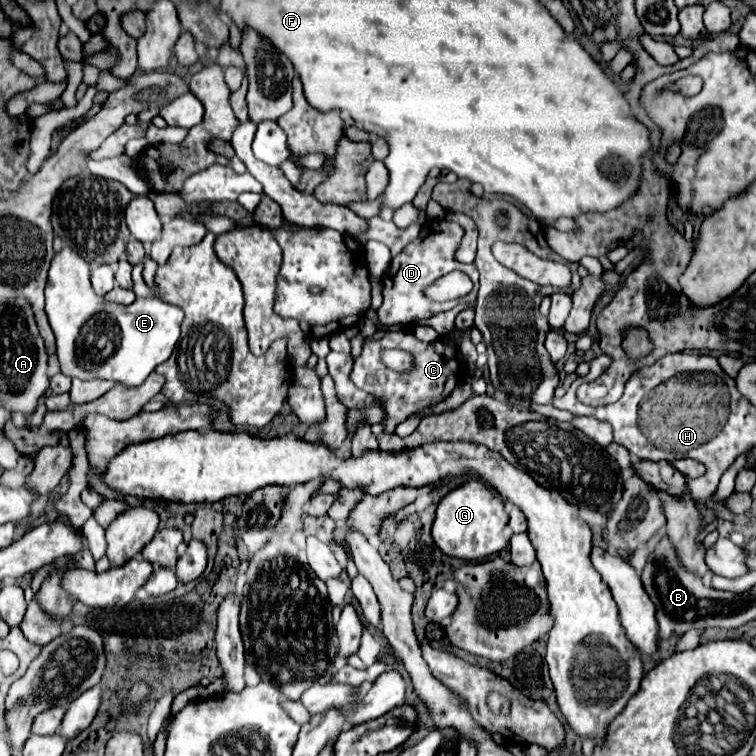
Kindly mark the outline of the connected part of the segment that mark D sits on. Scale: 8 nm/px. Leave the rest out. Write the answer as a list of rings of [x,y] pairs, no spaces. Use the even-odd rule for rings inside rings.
[[[428,219],[420,237],[410,241],[404,251],[392,259],[388,271],[382,275],[382,287],[384,287],[384,303],[382,307],[378,309],[378,317],[380,321],[390,327],[390,325],[410,325],[418,319],[430,319],[432,315],[440,313],[440,311],[448,311],[452,309],[458,301],[446,301],[446,303],[436,303],[432,299],[428,299],[424,295],[424,291],[436,281],[436,277],[442,277],[450,271],[462,271],[466,273],[472,281],[474,281],[474,289],[468,297],[464,297],[464,301],[474,301],[476,299],[476,293],[478,293],[478,269],[476,265],[466,265],[466,263],[460,263],[456,259],[456,251],[462,243],[462,237],[464,237],[464,229],[458,225],[458,223],[452,223],[452,221],[446,221],[446,219]]]

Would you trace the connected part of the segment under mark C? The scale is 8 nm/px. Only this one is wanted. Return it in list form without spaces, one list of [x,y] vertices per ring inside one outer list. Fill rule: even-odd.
[[[388,331],[384,339],[380,341],[364,341],[362,353],[358,359],[354,359],[354,367],[352,367],[352,383],[370,393],[372,397],[376,397],[380,401],[380,407],[384,411],[384,435],[392,435],[394,429],[416,409],[424,407],[424,405],[432,405],[438,403],[442,399],[446,399],[452,389],[460,383],[460,379],[466,375],[466,365],[464,365],[464,357],[460,357],[458,353],[458,369],[454,367],[454,359],[456,353],[450,351],[442,339],[434,341],[434,343],[422,343],[418,341],[412,333],[406,331]],[[386,349],[402,349],[406,353],[412,355],[412,369],[404,371],[404,373],[396,373],[392,369],[388,369],[382,361],[382,351]]]

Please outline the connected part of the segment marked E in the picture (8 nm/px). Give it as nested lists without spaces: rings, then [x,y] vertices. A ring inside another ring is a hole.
[[[62,247],[52,259],[46,283],[46,315],[56,335],[56,355],[66,377],[114,379],[136,387],[164,361],[170,359],[180,337],[184,313],[156,297],[136,299],[132,305],[110,303],[98,297],[90,285],[90,265],[74,249]],[[118,331],[118,343],[114,343]]]

